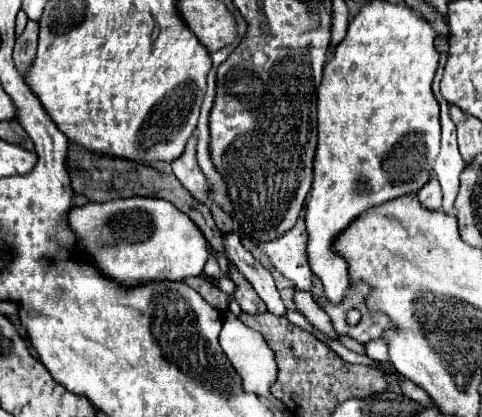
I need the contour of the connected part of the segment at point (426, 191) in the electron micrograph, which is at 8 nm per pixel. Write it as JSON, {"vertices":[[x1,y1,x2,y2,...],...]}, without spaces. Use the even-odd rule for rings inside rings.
{"vertices":[[431,174,429,182,417,192,419,196,419,202,429,208,429,210,439,210,441,208,441,186,439,186,439,180,435,174]]}

